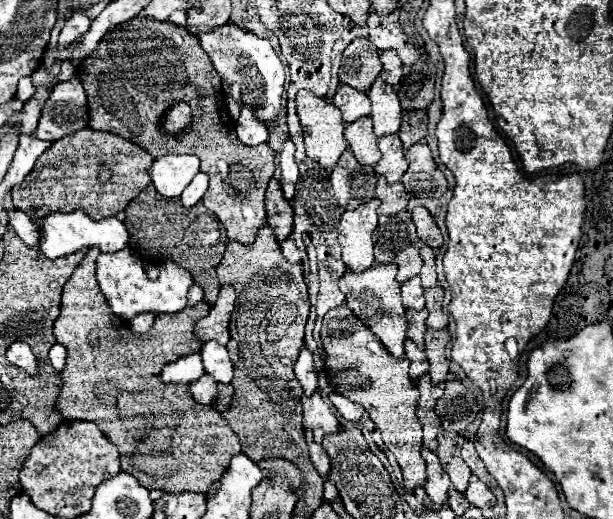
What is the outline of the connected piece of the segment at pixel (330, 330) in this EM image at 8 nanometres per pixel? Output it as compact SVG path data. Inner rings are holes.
M346 305L326 313L322 321L322 345L326 353L324 367L330 387L368 409L370 419L382 433L384 445L394 453L402 469L406 491L412 493L416 487L424 487L426 463L420 457L422 425L416 417L418 389L408 377L408 359L394 359L382 341L360 319L356 319Z

